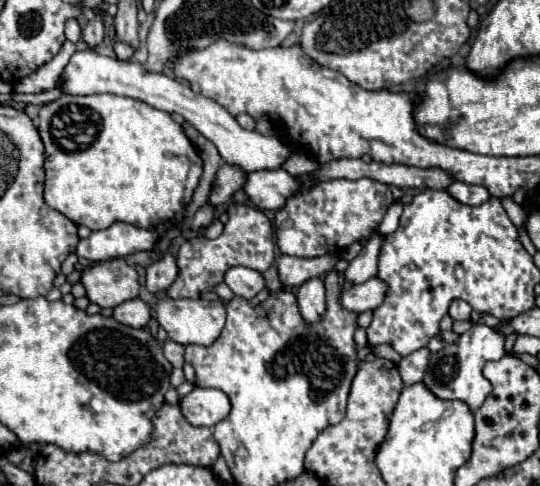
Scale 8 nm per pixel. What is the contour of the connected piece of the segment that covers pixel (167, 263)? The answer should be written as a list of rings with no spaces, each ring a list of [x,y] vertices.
[[[163,255],[159,261],[155,261],[147,267],[147,283],[145,283],[147,291],[153,295],[161,295],[171,287],[175,277],[177,277],[175,257]]]

